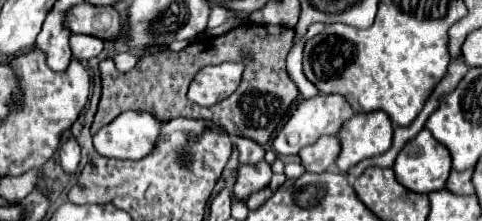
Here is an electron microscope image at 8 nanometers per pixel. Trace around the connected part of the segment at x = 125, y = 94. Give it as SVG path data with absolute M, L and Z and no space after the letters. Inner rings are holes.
M245 23L241 27L231 29L221 37L201 37L189 43L181 51L155 51L139 57L137 65L129 73L119 73L113 59L101 61L101 79L103 79L103 95L99 101L99 109L95 113L95 121L91 125L91 133L95 135L103 125L111 123L123 111L141 111L149 109L157 113L163 121L173 117L197 117L211 119L215 125L221 125L229 135L249 137L261 145L265 145L273 131L285 123L289 117L293 103L299 97L297 85L287 75L287 53L293 47L295 29L281 25L255 25ZM241 49L253 51L253 61L245 65L245 73L239 89L233 97L225 99L213 107L199 107L187 99L187 89L199 69L205 65L217 65L221 61L241 61ZM231 107L231 109L227 109Z

